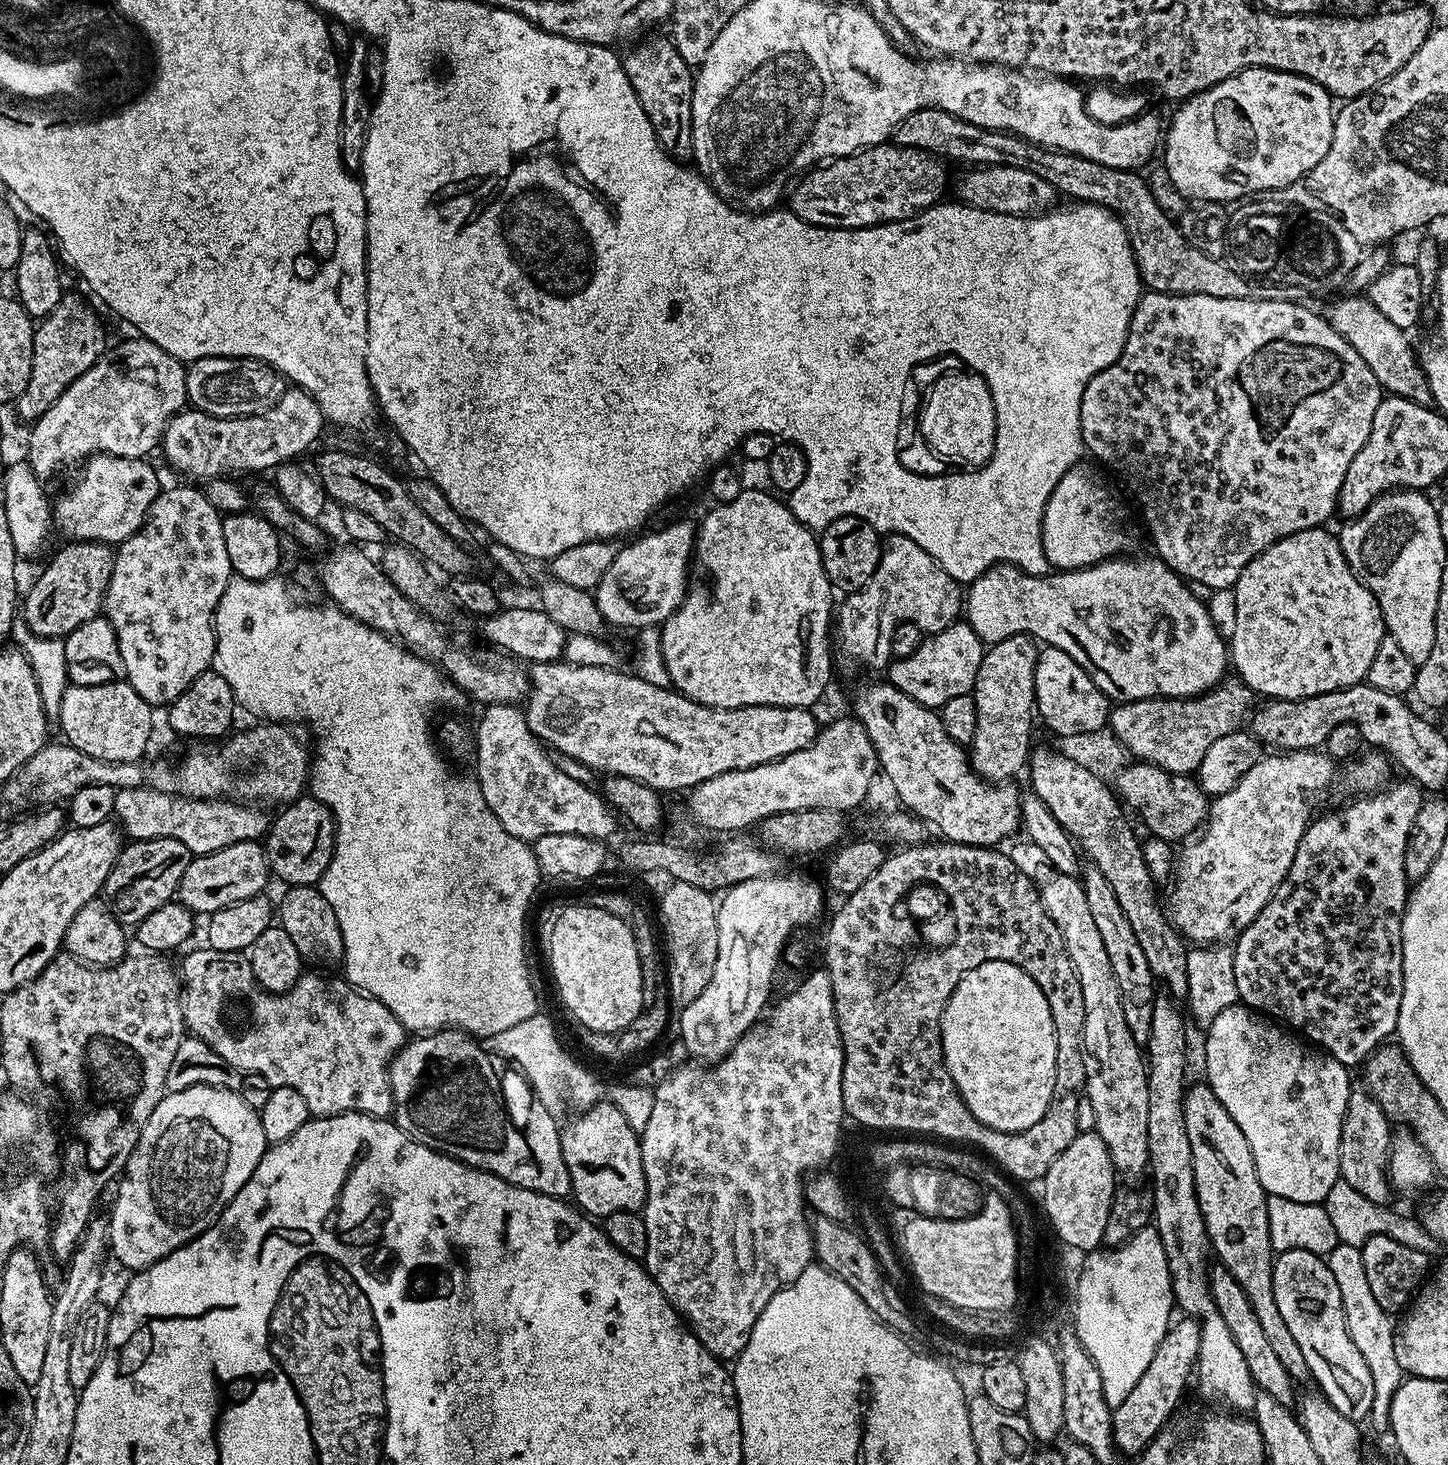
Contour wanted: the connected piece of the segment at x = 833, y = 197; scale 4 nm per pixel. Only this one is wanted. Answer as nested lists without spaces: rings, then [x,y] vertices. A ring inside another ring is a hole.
[[[892,142],[876,144],[852,156],[842,156],[831,162],[821,163],[805,171],[795,181],[787,207],[806,223],[822,228],[868,228],[871,224],[888,224],[891,220],[905,220],[917,216],[926,208],[941,203],[944,187],[948,184],[945,161],[931,152],[919,152],[917,148],[901,148]]]

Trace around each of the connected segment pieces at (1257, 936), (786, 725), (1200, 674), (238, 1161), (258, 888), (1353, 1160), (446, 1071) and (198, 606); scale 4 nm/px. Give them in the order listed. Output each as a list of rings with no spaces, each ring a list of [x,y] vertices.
[[[1404,778],[1401,784],[1392,782],[1371,794],[1357,795],[1355,799],[1353,804],[1348,804],[1345,808],[1330,813],[1329,816],[1317,815],[1309,823],[1308,829],[1302,834],[1302,842],[1298,842],[1298,850],[1294,854],[1294,862],[1286,878],[1280,883],[1278,890],[1270,898],[1270,902],[1266,902],[1264,909],[1256,915],[1256,919],[1235,937],[1236,946],[1234,945],[1233,951],[1234,975],[1239,999],[1247,1007],[1265,1017],[1276,1022],[1283,1022],[1289,1029],[1295,1030],[1301,1037],[1307,1038],[1313,1045],[1319,1046],[1345,1066],[1363,1065],[1370,1053],[1385,1043],[1396,1030],[1398,1010],[1402,1002],[1402,982],[1404,981],[1402,922],[1410,895],[1410,882],[1406,878],[1406,842],[1410,838],[1414,818],[1422,803],[1422,789],[1411,779]]]
[[[569,662],[533,663],[527,669],[527,677],[530,691],[526,697],[526,715],[529,730],[543,742],[549,749],[557,748],[564,756],[585,764],[588,768],[597,768],[600,774],[610,776],[625,776],[634,778],[646,786],[655,788],[661,794],[667,792],[680,792],[697,788],[702,782],[714,778],[718,774],[726,774],[730,770],[746,770],[750,766],[758,766],[766,762],[774,762],[794,750],[802,750],[810,746],[810,742],[816,736],[818,723],[816,724],[815,711],[812,708],[783,708],[782,706],[746,706],[745,708],[711,708],[705,704],[695,704],[690,698],[686,698],[671,687],[650,685],[642,677],[631,671],[619,672],[619,667],[604,667],[594,665],[576,665]]]
[[[1128,558],[1103,560],[1101,564],[1079,570],[1056,570],[1044,576],[1030,575],[1012,564],[996,564],[967,589],[967,599],[968,596],[972,599],[968,616],[966,612],[967,623],[985,644],[1028,635],[1043,645],[1066,650],[1112,702],[1149,700],[1155,696],[1201,696],[1216,687],[1225,679],[1224,667],[1229,667],[1230,652],[1207,606],[1163,560],[1124,559]]]
[[[205,1084],[190,1086],[186,1090],[178,1090],[177,1092],[168,1092],[165,1094],[158,1102],[158,1106],[154,1106],[154,1114],[150,1114],[150,1118],[146,1122],[146,1126],[142,1130],[142,1134],[130,1154],[128,1165],[125,1166],[118,1180],[120,1189],[117,1190],[116,1201],[112,1204],[112,1216],[109,1215],[107,1217],[108,1242],[114,1260],[116,1256],[117,1262],[122,1267],[132,1268],[131,1270],[149,1268],[154,1262],[166,1258],[166,1254],[178,1250],[196,1236],[201,1236],[222,1214],[222,1210],[227,1204],[236,1197],[238,1190],[242,1190],[242,1186],[248,1181],[250,1174],[254,1174],[258,1162],[264,1157],[269,1147],[270,1145],[266,1134],[262,1134],[262,1122],[260,1121],[259,1111],[251,1108],[238,1094],[234,1094],[225,1088],[215,1088],[214,1086],[206,1086]]]
[[[260,840],[234,842],[234,846],[226,846],[217,852],[193,856],[186,866],[186,874],[182,874],[175,899],[194,913],[211,914],[251,896],[261,895],[268,880],[270,881],[270,869],[263,843]]]
[[[1363,1086],[1353,1087],[1346,1102],[1346,1114],[1342,1118],[1342,1138],[1338,1142],[1340,1179],[1350,1182],[1358,1194],[1375,1204],[1387,1205],[1390,1181],[1388,1178],[1388,1152],[1392,1148],[1393,1125],[1378,1102]]]
[[[445,1028],[409,1039],[396,1053],[388,1077],[392,1087],[392,1106],[394,1123],[410,1138],[433,1148],[447,1156],[461,1160],[471,1168],[480,1168],[483,1172],[494,1174],[514,1186],[534,1190],[547,1196],[567,1197],[572,1190],[570,1170],[564,1161],[560,1145],[561,1129],[556,1128],[557,1117],[542,1102],[533,1099],[532,1103],[532,1144],[528,1136],[512,1121],[508,1108],[504,1105],[504,1084],[500,1075],[506,1068],[505,1061],[493,1052],[484,1049],[479,1039],[467,1032],[455,1028]]]
[[[165,487],[154,498],[154,502],[148,511],[148,517],[144,519],[144,524],[130,538],[126,538],[115,549],[112,561],[114,570],[110,574],[110,586],[104,595],[103,615],[107,616],[112,623],[112,629],[116,631],[118,638],[118,650],[122,654],[122,666],[124,667],[124,680],[133,688],[134,691],[148,704],[153,706],[167,706],[173,704],[198,678],[198,674],[209,671],[212,668],[212,659],[218,650],[216,644],[216,611],[221,611],[222,601],[225,599],[224,591],[226,586],[232,581],[234,575],[230,554],[226,554],[226,538],[222,538],[222,516],[214,506],[205,498],[203,491],[197,488],[168,488]]]

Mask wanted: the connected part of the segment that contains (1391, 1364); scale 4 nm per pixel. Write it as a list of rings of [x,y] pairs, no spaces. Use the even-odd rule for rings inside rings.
[[[1337,1243],[1334,1250],[1326,1253],[1326,1263],[1330,1274],[1334,1274],[1334,1282],[1338,1282],[1338,1290],[1342,1290],[1342,1310],[1346,1314],[1346,1330],[1358,1346],[1362,1358],[1366,1358],[1366,1366],[1370,1366],[1370,1378],[1374,1378],[1374,1406],[1371,1408],[1369,1425],[1384,1436],[1391,1433],[1389,1426],[1389,1408],[1394,1402],[1394,1394],[1398,1390],[1402,1373],[1398,1366],[1398,1357],[1394,1355],[1393,1317],[1374,1299],[1370,1290],[1370,1281],[1366,1279],[1366,1266],[1362,1266],[1362,1254],[1359,1248],[1349,1244]]]

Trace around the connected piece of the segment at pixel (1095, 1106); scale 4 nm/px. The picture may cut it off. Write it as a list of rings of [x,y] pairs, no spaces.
[[[1052,874],[1039,889],[1040,900],[1046,914],[1058,926],[1078,974],[1078,986],[1082,986],[1082,1002],[1086,1006],[1084,1019],[1084,1092],[1086,1104],[1092,1107],[1094,1130],[1106,1142],[1112,1165],[1117,1173],[1128,1180],[1145,1175],[1148,1166],[1148,1139],[1146,1117],[1150,1114],[1148,1093],[1148,1069],[1141,1045],[1130,1034],[1126,1018],[1122,1018],[1122,1002],[1118,994],[1118,982],[1106,955],[1106,946],[1098,926],[1090,915],[1083,883],[1076,876]]]

